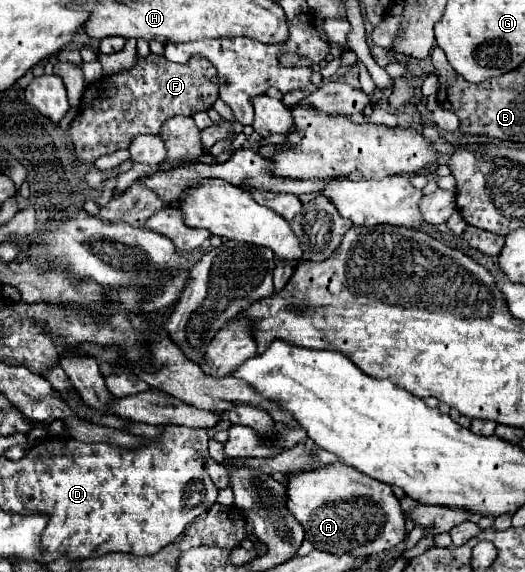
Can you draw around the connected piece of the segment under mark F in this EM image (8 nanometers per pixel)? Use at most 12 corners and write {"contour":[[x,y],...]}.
{"contour":[[137,57],[85,87],[77,159],[129,149],[175,115],[209,111],[217,69]]}

